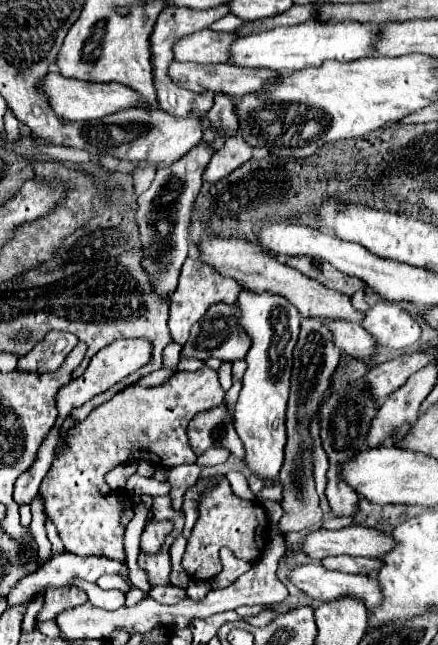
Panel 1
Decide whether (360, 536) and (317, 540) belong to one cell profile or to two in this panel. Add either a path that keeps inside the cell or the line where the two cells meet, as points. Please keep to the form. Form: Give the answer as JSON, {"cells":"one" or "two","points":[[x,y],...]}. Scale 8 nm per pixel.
{"cells":"one","points":[[338,536]]}

